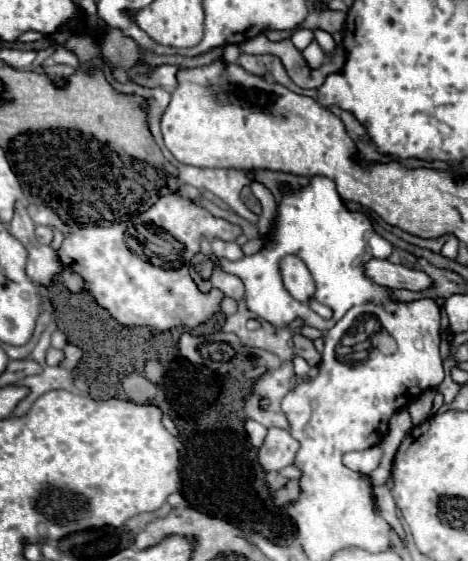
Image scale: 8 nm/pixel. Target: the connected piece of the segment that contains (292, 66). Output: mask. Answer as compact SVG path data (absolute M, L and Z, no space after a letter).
M279 40L279 42L273 42L273 46L261 46L261 54L273 54L273 56L279 56L289 78L299 86L299 88L319 88L325 78L333 72L341 72L343 68L343 62L345 62L345 54L341 50L335 50L335 54L329 58L327 64L323 64L321 68L317 70L311 70L301 52L291 44L291 40Z

